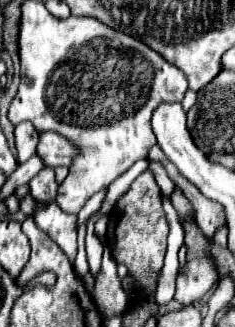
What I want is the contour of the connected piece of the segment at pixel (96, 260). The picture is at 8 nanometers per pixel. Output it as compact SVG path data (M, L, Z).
M93 217L87 225L87 259L89 259L90 273L94 276L101 268L103 245L99 243L97 237L89 233L93 229L93 221L97 221L97 217Z

